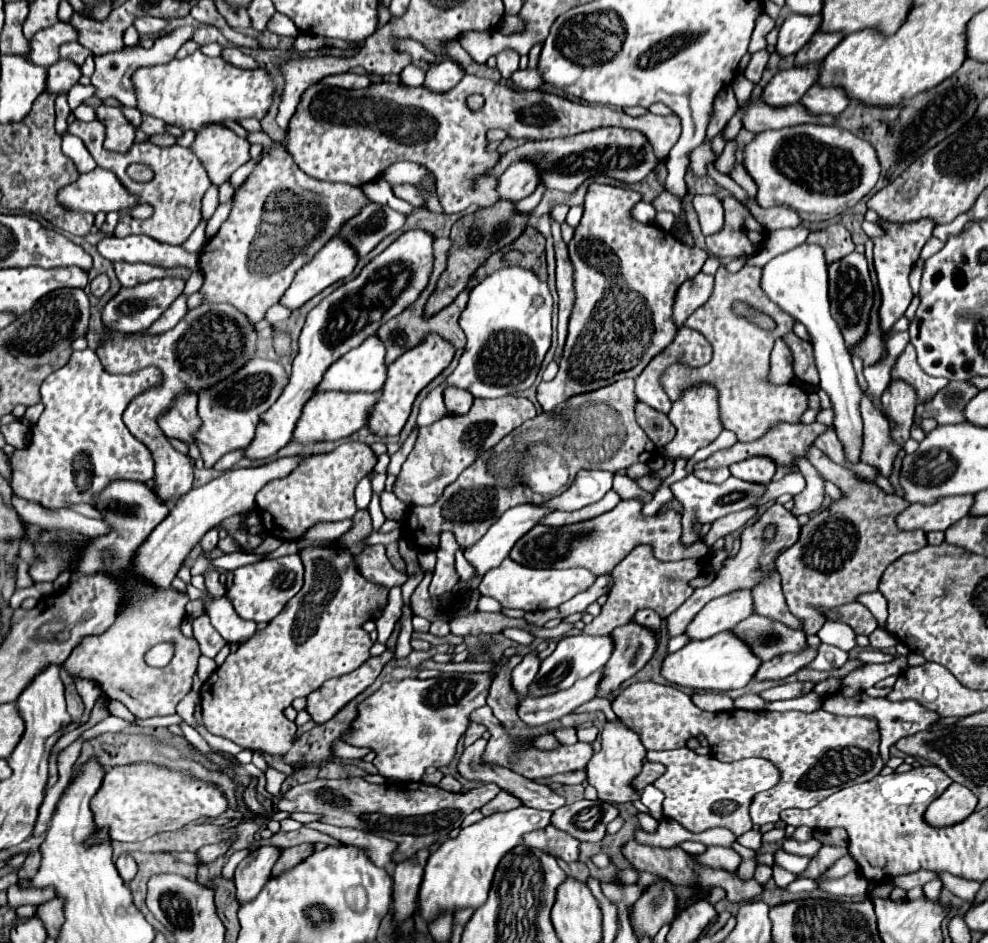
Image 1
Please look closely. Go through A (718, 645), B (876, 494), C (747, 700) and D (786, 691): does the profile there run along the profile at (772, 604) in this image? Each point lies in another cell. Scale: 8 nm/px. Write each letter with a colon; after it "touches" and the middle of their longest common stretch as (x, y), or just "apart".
A: apart
B: touches (787, 603)
C: apart
D: apart

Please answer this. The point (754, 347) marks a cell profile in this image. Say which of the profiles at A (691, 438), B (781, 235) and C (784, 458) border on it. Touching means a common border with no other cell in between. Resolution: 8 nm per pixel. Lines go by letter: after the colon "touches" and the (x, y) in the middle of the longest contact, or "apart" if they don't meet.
A: touches (717, 399)
B: touches (754, 265)
C: touches (768, 430)

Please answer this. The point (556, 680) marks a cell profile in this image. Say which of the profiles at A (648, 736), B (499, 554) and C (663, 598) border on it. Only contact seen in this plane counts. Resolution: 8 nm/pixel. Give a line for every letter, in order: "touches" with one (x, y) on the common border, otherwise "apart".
A: apart
B: apart
C: touches (595, 635)

